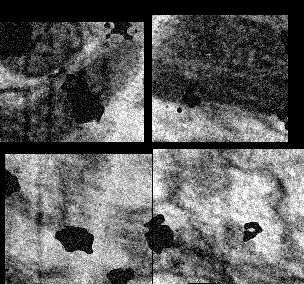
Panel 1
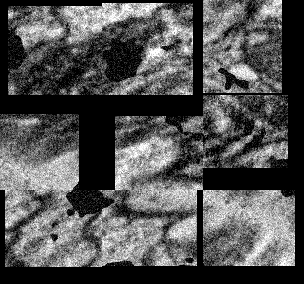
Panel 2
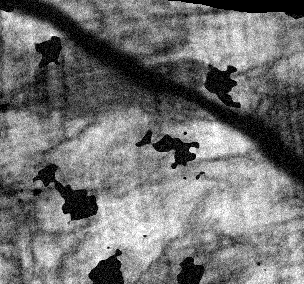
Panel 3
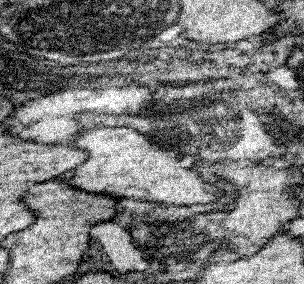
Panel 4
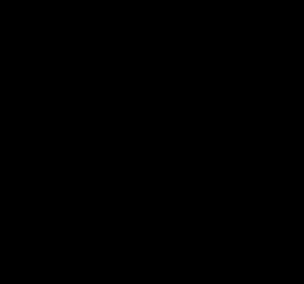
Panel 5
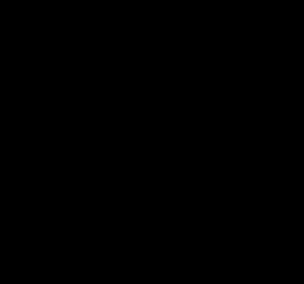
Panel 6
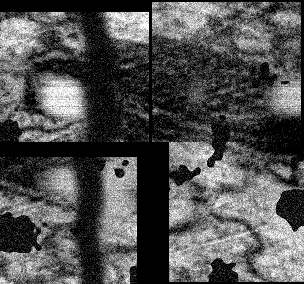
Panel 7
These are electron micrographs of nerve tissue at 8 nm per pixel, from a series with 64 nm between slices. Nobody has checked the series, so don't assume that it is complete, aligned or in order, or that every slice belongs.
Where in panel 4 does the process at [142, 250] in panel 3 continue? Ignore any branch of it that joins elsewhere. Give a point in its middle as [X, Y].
[51, 250]

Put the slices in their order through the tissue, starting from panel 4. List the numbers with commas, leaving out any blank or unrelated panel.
4, 2, 7, 1, 3

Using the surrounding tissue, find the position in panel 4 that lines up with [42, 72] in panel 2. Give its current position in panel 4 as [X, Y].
[48, 17]

